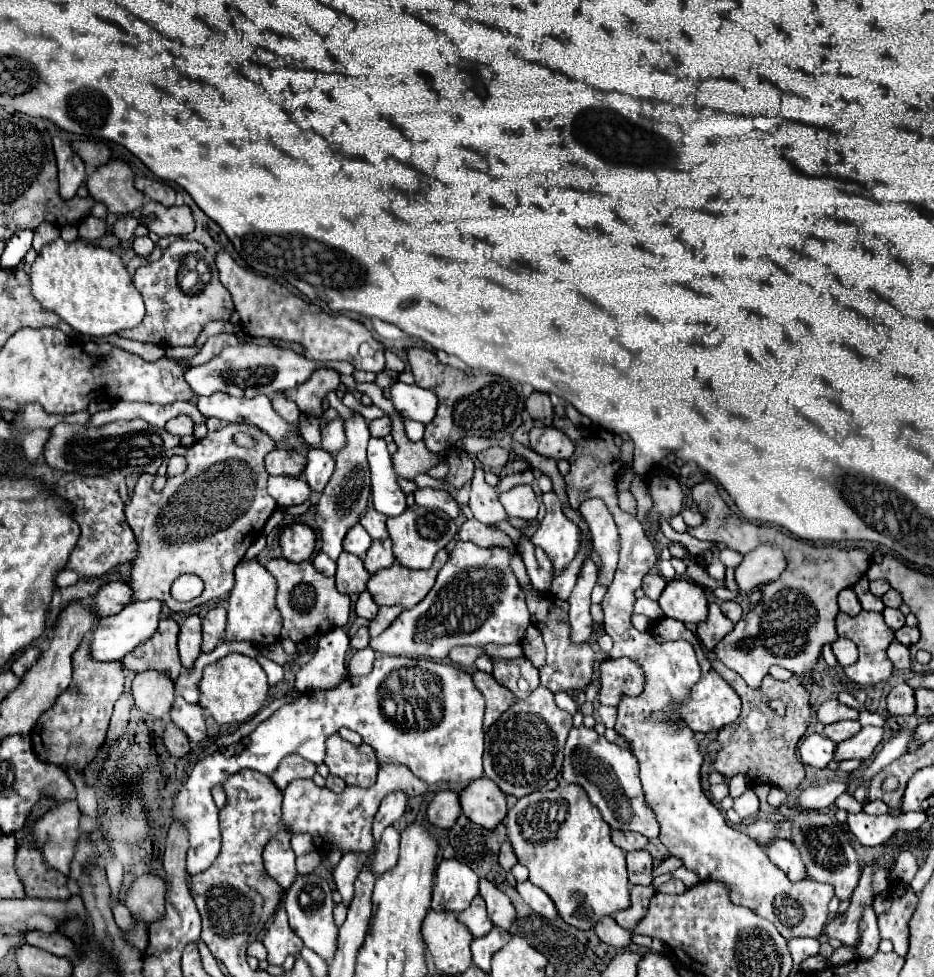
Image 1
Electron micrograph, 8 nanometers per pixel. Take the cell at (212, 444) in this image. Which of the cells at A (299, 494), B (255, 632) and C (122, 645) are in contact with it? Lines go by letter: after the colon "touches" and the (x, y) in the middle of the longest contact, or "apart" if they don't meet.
A: touches (270, 494)
B: touches (234, 578)
C: touches (148, 599)

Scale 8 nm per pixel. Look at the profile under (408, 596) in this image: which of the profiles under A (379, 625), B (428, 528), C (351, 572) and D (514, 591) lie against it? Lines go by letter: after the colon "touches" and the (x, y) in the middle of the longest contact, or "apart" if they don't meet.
A: touches (392, 605)
B: touches (421, 569)
C: touches (366, 581)
D: touches (432, 585)

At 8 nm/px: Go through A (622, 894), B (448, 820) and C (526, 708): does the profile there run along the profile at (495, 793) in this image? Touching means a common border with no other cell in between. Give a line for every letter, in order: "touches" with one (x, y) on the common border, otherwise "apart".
A: touches (506, 813)
B: touches (459, 801)
C: touches (496, 785)

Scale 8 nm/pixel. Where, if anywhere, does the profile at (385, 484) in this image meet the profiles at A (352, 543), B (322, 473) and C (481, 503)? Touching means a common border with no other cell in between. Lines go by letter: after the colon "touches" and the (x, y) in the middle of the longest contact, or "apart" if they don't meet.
A: apart
B: apart
C: apart

